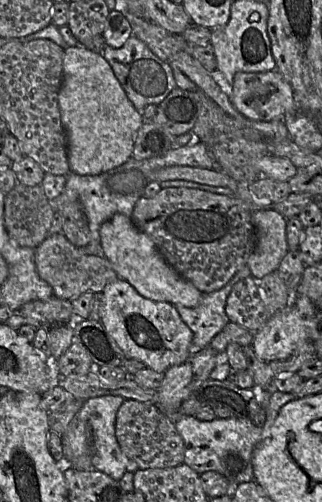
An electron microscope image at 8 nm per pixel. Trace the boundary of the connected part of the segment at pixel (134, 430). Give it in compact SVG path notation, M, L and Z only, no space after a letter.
M126 399L117 412L115 433L123 453L141 469L169 468L184 462L184 441L175 423L154 404Z

